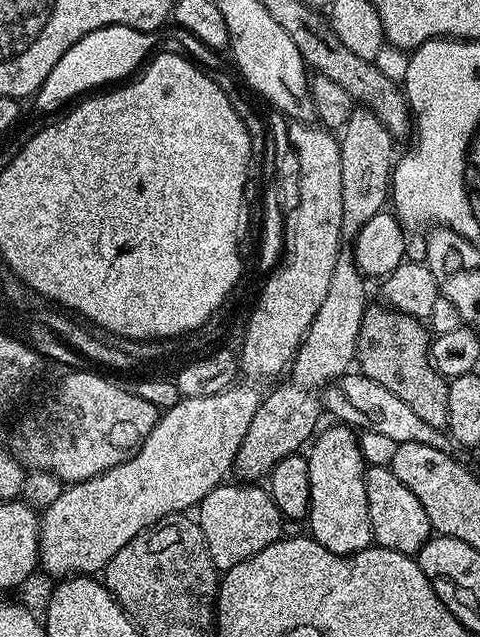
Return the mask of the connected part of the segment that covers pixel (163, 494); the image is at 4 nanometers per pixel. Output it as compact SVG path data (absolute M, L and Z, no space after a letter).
M231 385L214 396L179 398L175 407L167 407L161 412L158 424L128 462L63 489L56 501L45 507L40 515L37 558L41 570L58 575L56 577L97 576L105 572L108 561L112 561L132 537L167 515L197 508L203 497L219 486L227 478L226 474L231 474L240 441L244 441L244 433L248 433L248 425L258 408L260 394L257 389L238 386Z

